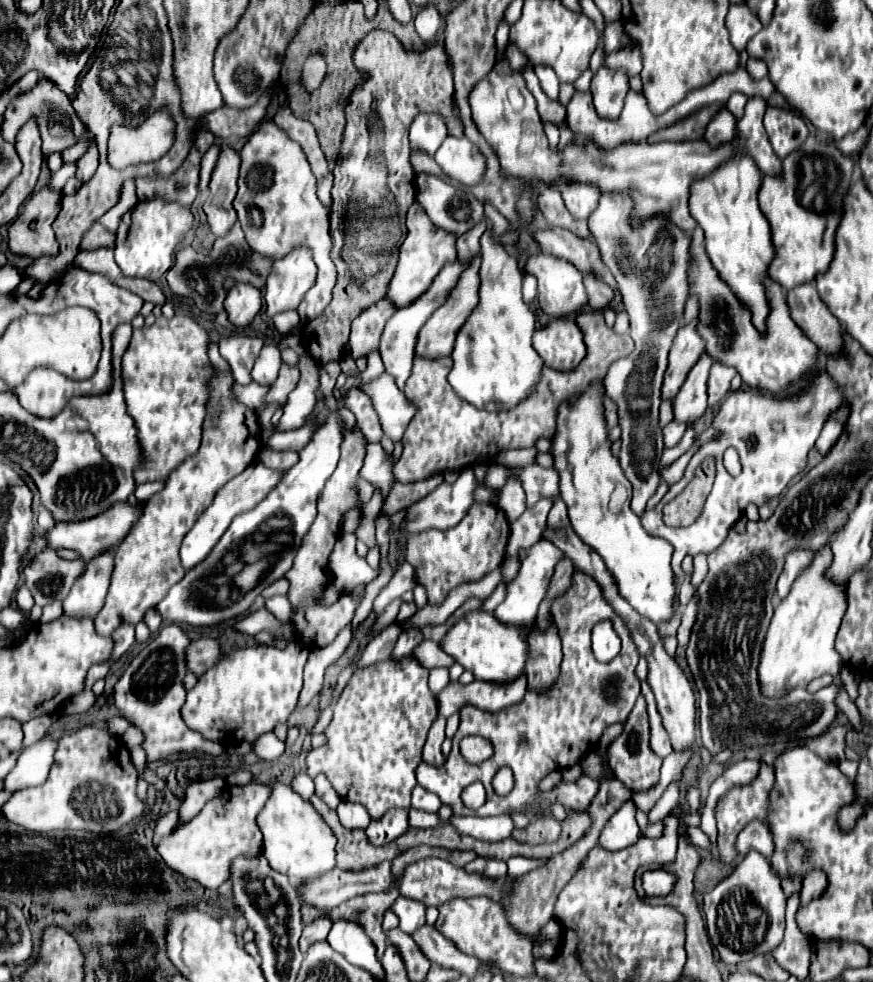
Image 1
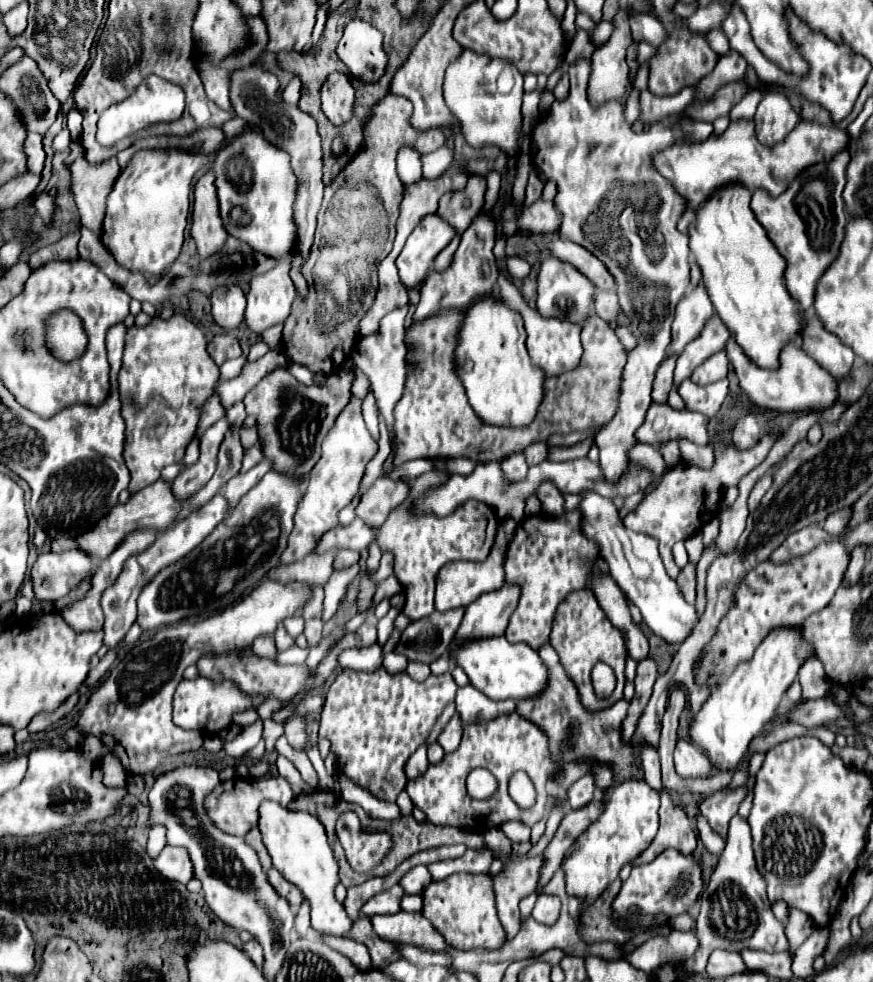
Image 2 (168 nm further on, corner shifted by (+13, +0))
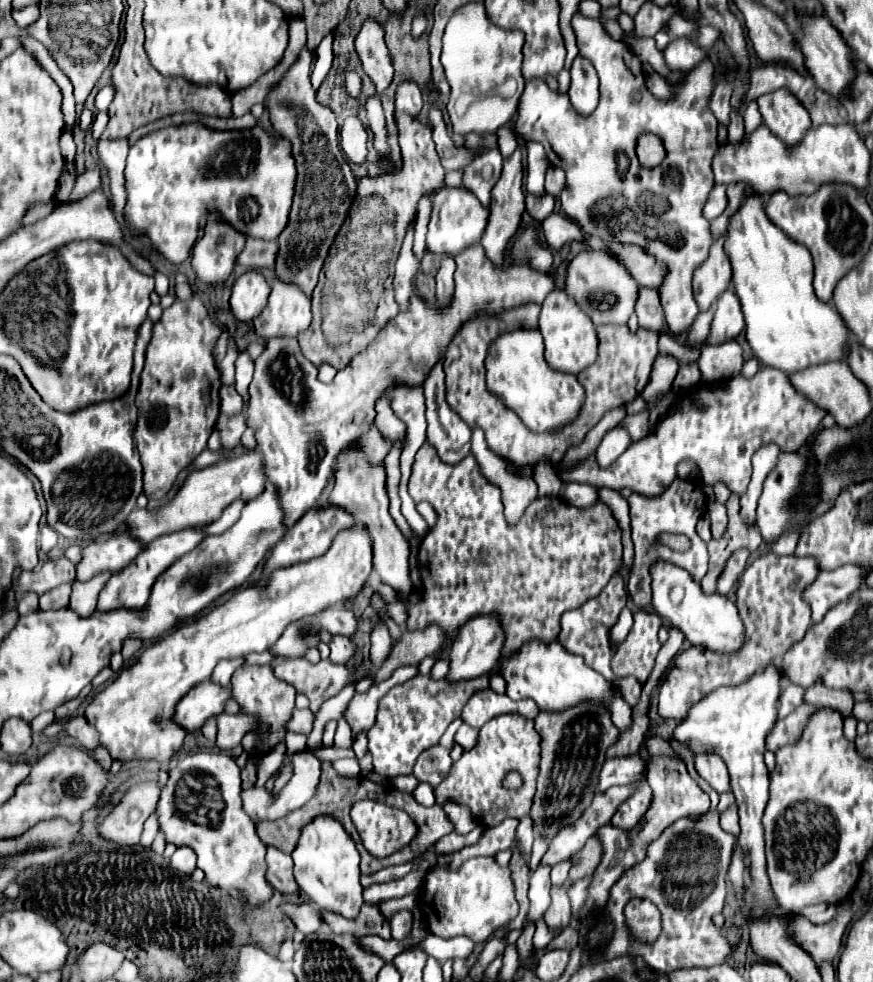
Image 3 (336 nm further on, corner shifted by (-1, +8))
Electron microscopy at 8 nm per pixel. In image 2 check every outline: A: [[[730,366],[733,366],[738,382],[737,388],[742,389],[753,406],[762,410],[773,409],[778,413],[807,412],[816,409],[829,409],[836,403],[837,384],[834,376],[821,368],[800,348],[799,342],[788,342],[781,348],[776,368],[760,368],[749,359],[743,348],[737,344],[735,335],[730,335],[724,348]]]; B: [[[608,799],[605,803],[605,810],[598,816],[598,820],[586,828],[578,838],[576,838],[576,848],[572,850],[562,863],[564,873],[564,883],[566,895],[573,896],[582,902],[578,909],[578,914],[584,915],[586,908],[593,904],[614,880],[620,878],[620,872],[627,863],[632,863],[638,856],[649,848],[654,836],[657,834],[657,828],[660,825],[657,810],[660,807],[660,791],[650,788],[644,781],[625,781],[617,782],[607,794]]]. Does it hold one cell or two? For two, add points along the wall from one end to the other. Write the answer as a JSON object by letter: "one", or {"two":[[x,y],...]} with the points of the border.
{"A":"one","B":"one"}

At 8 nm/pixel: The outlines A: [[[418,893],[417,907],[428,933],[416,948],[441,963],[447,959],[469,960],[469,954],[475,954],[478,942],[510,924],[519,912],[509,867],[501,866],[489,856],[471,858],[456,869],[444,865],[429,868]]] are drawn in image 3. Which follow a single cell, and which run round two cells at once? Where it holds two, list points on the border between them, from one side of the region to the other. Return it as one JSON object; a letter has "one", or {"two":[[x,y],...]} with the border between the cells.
{"A":{"two":[[428,933],[445,938],[464,935],[477,943]]}}

